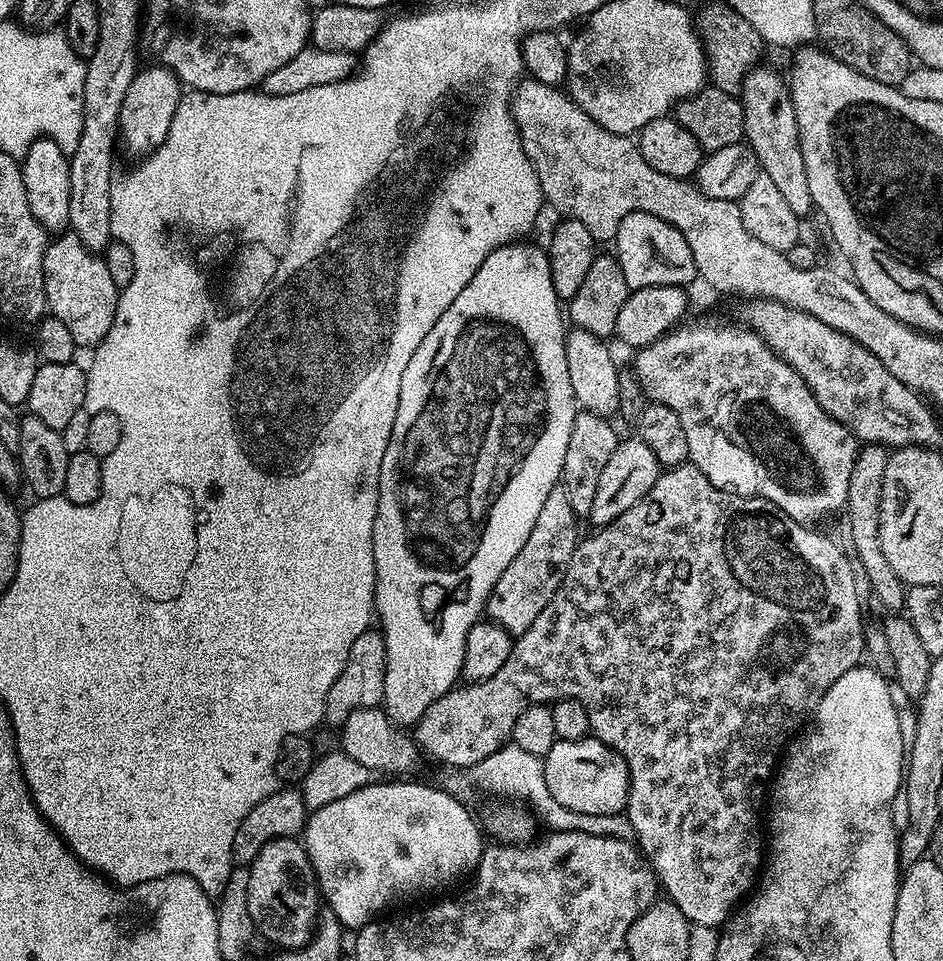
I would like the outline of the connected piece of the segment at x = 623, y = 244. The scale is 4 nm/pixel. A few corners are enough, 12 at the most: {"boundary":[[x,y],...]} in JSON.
{"boundary":[[626,214],[614,255],[629,289],[688,286],[686,238],[654,214]]}

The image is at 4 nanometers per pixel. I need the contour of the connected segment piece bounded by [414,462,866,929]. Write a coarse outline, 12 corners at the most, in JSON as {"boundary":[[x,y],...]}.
{"boundary":[[691,462],[576,545],[449,769],[582,702],[639,851],[719,929],[857,569]]}

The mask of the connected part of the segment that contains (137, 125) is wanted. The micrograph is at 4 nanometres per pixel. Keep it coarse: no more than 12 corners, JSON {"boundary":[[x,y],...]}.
{"boundary":[[141,67],[120,111],[136,158],[164,145],[182,95],[171,70]]}

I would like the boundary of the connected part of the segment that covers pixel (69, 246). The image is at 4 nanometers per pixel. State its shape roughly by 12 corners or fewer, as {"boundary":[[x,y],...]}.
{"boundary":[[69,230],[42,258],[47,311],[76,345],[104,341],[121,289]]}

